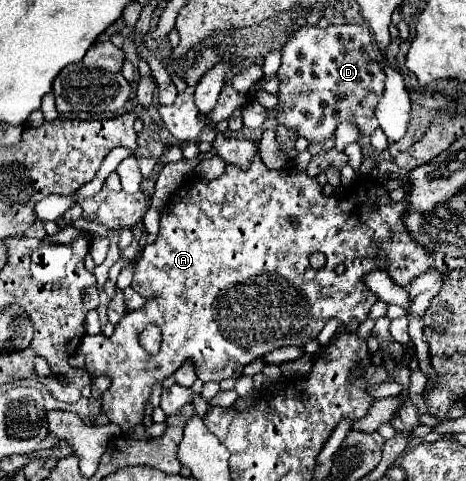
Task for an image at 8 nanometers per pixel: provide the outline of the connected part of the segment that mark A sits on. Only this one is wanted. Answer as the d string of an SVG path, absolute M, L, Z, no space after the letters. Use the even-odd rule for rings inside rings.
M256 155L252 159L252 165L250 165L250 171L242 171L240 167L236 165L226 165L226 171L218 177L218 179L212 179L212 181L206 181L206 179L200 179L200 175L188 175L186 177L186 183L172 195L172 199L168 201L168 205L160 211L160 233L156 237L156 241L152 245L146 245L144 251L142 251L142 259L138 261L136 269L134 269L134 281L132 281L132 289L136 293L140 293L142 297L146 297L146 305L144 309L136 309L136 311L128 311L118 327L114 329L114 335L108 339L102 334L85 334L82 343L80 343L80 349L84 351L86 355L86 371L94 377L98 375L108 375L112 379L112 385L108 391L104 391L102 395L102 409L104 413L108 415L110 423L118 425L124 433L130 431L134 425L142 423L142 417L144 417L144 405L152 393L152 387L160 381L164 381L168 375L172 375L184 361L192 361L196 365L196 375L200 381L222 381L226 377L236 377L240 375L242 367L248 365L250 361L258 359L258 357L264 357L266 353L274 351L274 349L280 349L280 347L286 347L286 345L296 345L296 347L304 347L312 337L316 337L322 327L326 325L328 319L336 319L340 325L348 325L352 319L356 319L358 323L366 321L368 319L368 313L370 313L370 307L378 301L378 297L364 285L364 277L372 271L386 271L390 275L390 279L400 285L400 287L408 287L410 281L426 271L432 269L434 265L434 255L432 251L428 251L426 247L422 247L418 241L414 241L410 237L410 231L406 229L402 217L408 209L408 203L406 201L400 201L400 203L394 203L386 191L386 187L382 185L382 181L360 181L360 183L354 183L352 187L352 193L344 195L344 197L326 197L322 193L322 187L316 179L308 177L304 171L296 171L294 167L290 169L282 169L282 171L270 171L260 155ZM314 251L320 251L326 255L326 267L320 269L320 271L314 271L310 265L308 265L308 257L310 253ZM338 265L346 265L344 273L336 273L336 267ZM146 325L156 325L162 333L162 347L160 347L160 353L158 355L148 355L142 345L138 343L138 337L140 333L144 331L142 327Z

